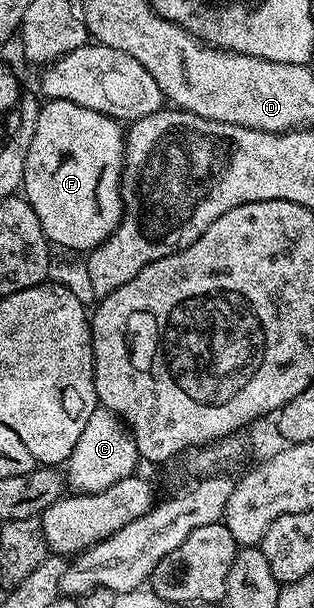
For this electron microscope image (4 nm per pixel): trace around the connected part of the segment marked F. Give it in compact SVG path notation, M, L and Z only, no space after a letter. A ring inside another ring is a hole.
M46 100L40 110L40 118L36 118L36 134L32 138L32 146L28 146L28 162L24 166L22 188L24 198L36 210L36 218L40 218L40 226L44 230L51 245L67 248L70 252L88 254L96 246L100 246L111 236L122 222L122 160L126 156L126 138L124 128L119 121L110 116L101 116L96 110L88 110L84 106L76 106L67 100Z

